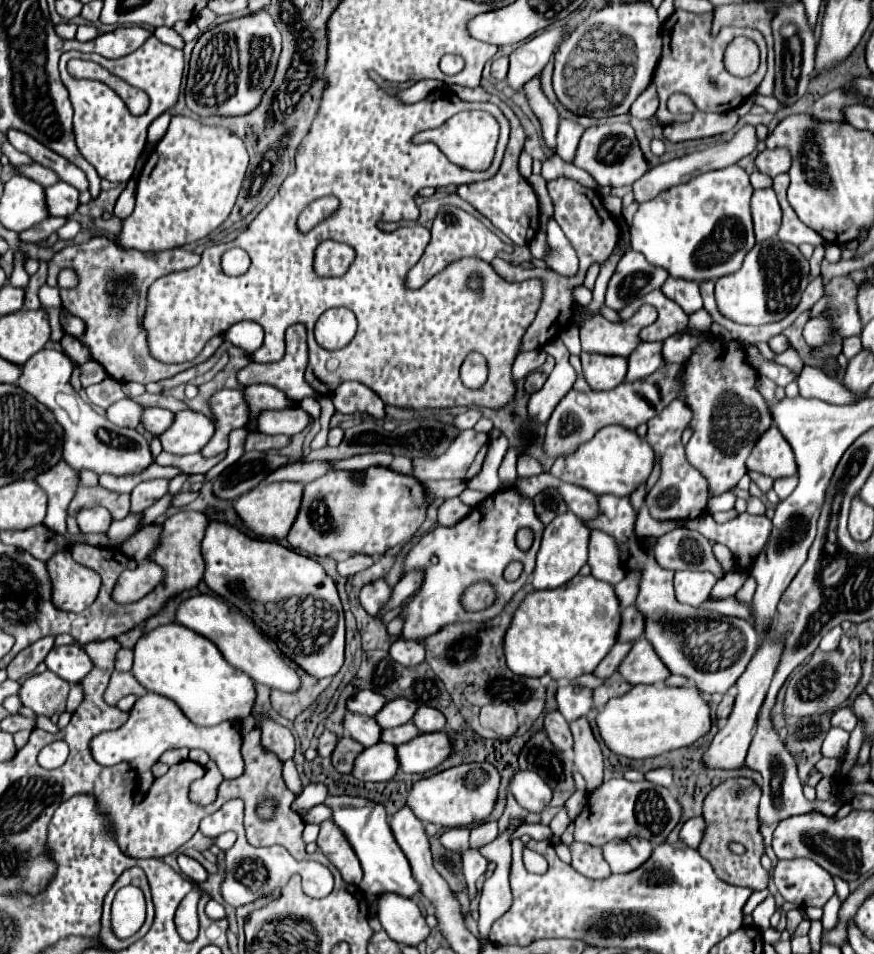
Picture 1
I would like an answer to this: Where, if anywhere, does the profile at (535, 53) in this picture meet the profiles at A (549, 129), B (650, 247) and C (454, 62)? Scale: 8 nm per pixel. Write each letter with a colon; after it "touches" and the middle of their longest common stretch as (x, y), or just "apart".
A: touches (529, 81)
B: apart
C: apart

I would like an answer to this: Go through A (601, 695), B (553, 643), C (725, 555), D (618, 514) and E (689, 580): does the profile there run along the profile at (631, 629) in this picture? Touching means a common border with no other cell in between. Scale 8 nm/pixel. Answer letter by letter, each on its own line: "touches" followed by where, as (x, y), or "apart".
A: apart
B: touches (618, 625)
C: apart
D: touches (642, 616)
E: apart

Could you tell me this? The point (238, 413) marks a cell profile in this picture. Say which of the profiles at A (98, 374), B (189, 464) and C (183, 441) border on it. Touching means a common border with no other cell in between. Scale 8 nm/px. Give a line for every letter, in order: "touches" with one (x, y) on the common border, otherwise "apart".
A: apart
B: touches (207, 456)
C: touches (211, 436)

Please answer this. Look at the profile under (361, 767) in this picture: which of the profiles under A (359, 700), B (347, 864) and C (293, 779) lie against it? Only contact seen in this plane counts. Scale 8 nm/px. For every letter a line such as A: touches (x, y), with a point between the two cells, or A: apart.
A: apart
B: apart
C: apart

